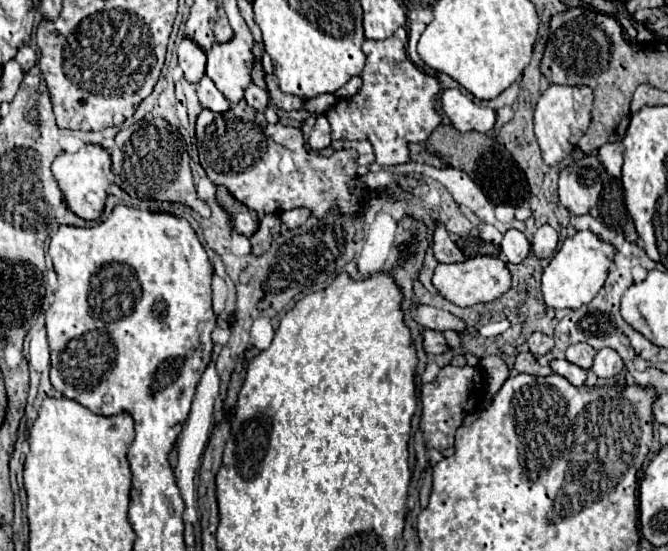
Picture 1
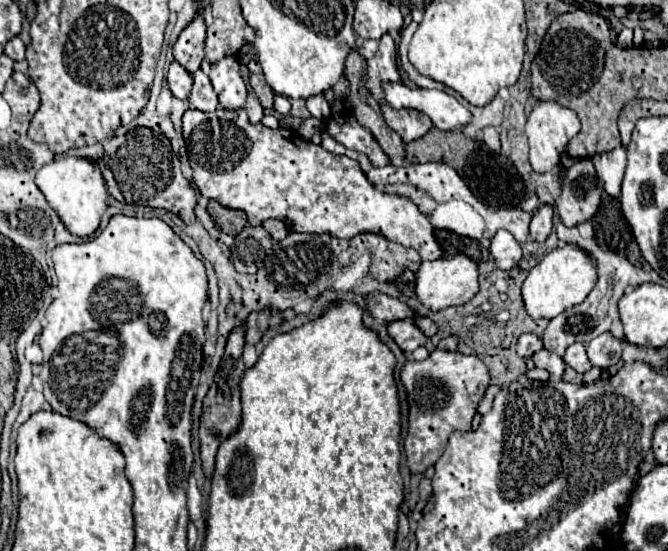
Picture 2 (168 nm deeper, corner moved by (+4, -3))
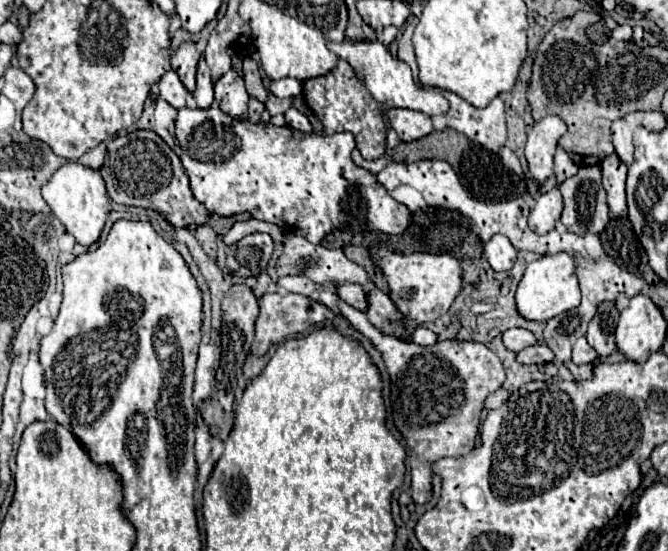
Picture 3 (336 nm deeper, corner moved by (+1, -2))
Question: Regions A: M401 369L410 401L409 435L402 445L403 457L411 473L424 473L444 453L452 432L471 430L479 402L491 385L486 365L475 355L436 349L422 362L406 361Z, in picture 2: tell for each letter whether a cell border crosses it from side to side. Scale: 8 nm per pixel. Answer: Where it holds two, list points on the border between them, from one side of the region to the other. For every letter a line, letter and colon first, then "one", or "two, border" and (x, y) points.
A: one

